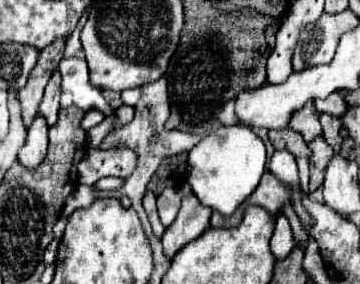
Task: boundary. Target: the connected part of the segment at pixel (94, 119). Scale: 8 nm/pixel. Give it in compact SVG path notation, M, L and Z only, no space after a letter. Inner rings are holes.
M90 110L90 112L86 112L86 116L84 116L84 120L82 120L82 128L88 132L92 126L100 124L102 120L104 120L104 114L102 114L100 110Z

